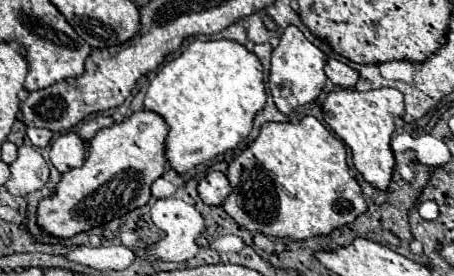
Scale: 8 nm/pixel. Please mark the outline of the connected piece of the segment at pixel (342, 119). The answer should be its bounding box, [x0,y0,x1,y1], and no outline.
[322,88,404,190]

